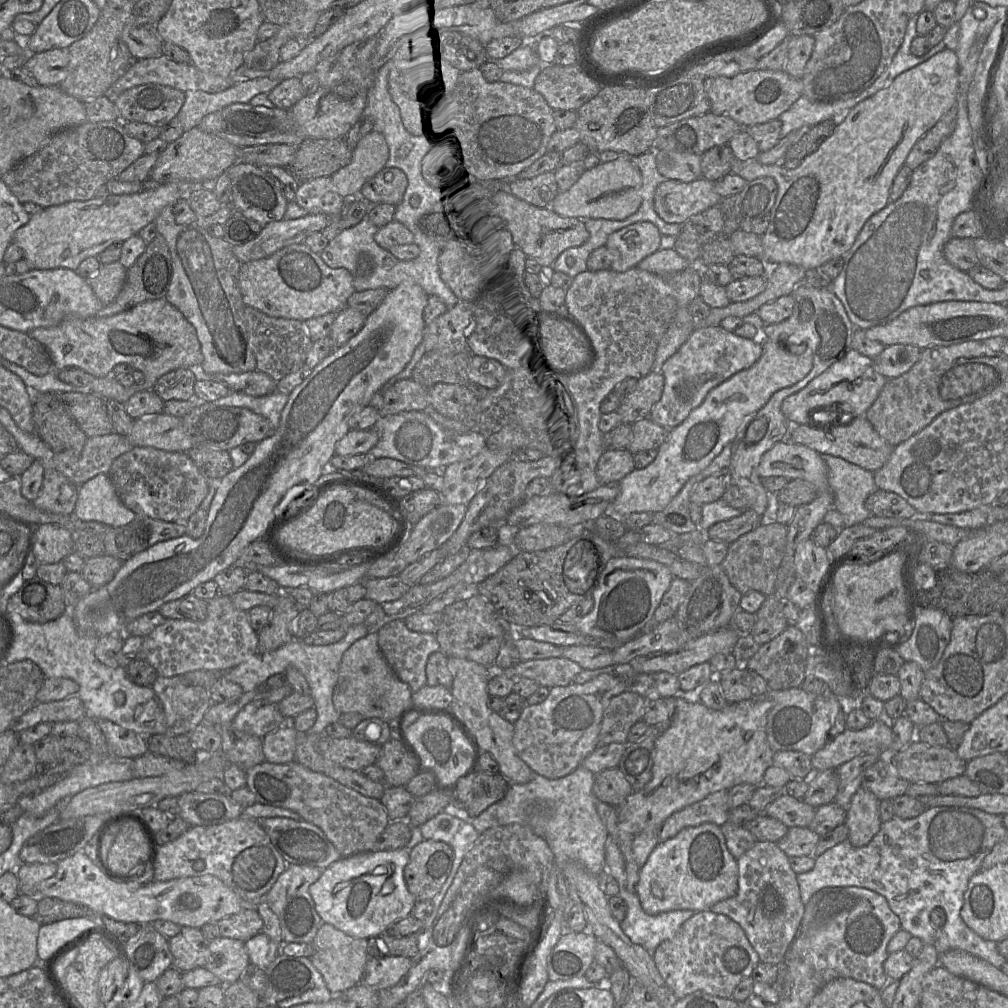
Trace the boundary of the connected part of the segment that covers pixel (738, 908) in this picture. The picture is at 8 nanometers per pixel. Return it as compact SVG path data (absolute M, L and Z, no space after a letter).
M756 841L754 846L737 859L738 865L738 890L736 895L726 900L717 902L709 911L724 914L737 922L757 952L763 963L782 964L786 952L797 937L804 915L805 905L801 900L797 874L790 866L789 857L777 843L770 841Z

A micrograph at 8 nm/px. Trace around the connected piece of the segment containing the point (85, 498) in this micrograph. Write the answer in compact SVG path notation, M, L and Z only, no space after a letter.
M99 474L79 487L74 516L81 521L100 521L112 527L128 525L137 517L120 501L108 474Z

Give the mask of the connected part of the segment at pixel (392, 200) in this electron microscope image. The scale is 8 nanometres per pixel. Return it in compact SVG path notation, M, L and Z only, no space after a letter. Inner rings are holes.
M386 166L364 184L360 196L374 205L386 203L397 206L403 199L407 184L407 176L400 168Z

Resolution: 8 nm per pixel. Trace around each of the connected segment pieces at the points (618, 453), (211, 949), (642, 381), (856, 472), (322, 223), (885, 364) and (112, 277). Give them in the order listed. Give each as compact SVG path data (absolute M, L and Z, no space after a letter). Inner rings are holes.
M607 450L598 462L598 477L601 484L618 484L635 468L634 455L629 450Z
M221 936L209 941L204 968L217 976L222 986L239 980L249 964L245 942Z
M653 370L638 379L635 388L624 398L616 410L623 424L632 425L639 419L648 418L653 406L660 400L664 388L664 376Z
M827 454L820 455L827 465L828 486L834 495L835 508L825 514L823 521L837 529L861 524L871 516L871 513L865 506L867 497L879 489L874 481L874 472L863 469L840 457Z
M309 213L296 219L270 222L256 238L233 246L232 251L241 263L267 258L285 246L305 242L309 235L324 230L329 223L327 215Z
M910 344L886 346L874 360L876 370L887 380L908 372L920 359L922 350Z
M120 261L102 264L99 270L86 278L96 297L106 306L116 300L127 277L127 268Z

